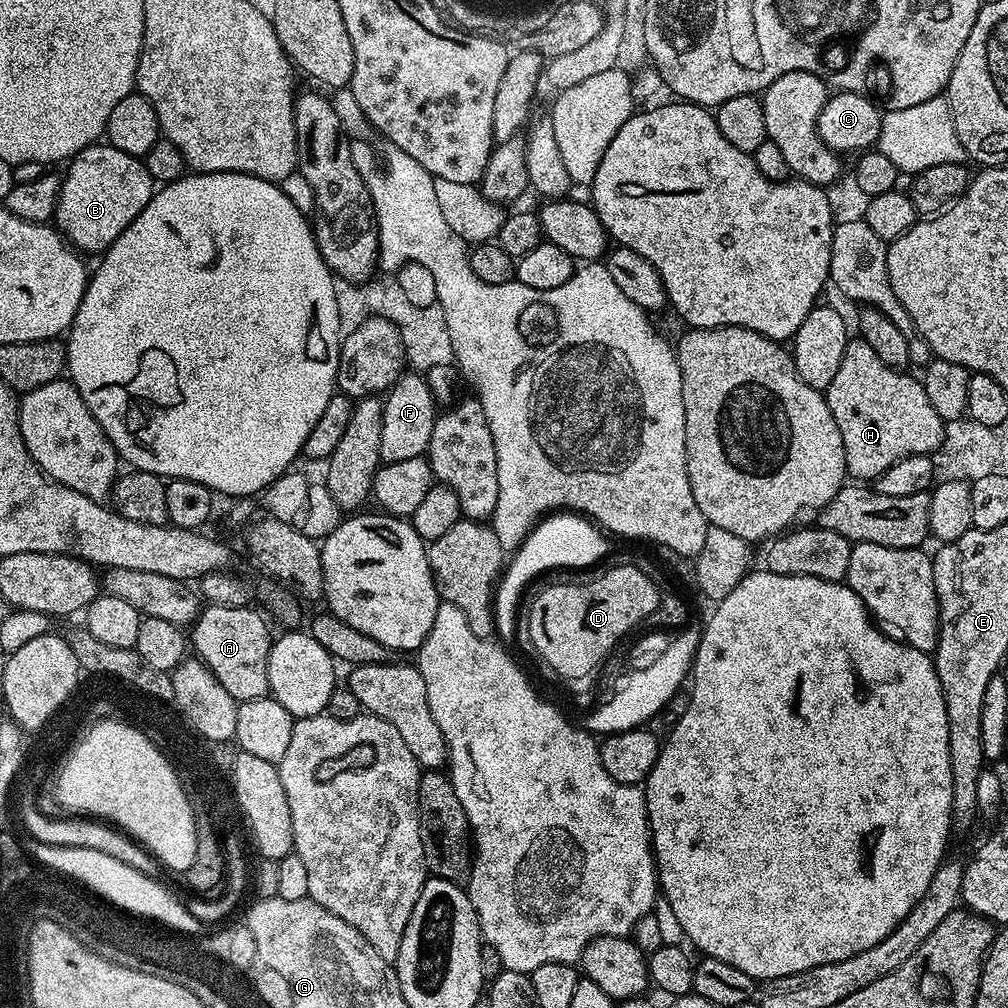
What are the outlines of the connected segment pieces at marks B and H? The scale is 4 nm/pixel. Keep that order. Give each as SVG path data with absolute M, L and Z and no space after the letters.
M107 142L84 148L67 161L66 168L68 173L63 173L56 203L55 227L81 253L103 254L118 234L142 214L146 202L152 197L154 182L141 157L126 154Z
M849 339L826 399L842 434L848 476L853 481L874 482L894 462L935 453L944 443L945 420L930 406L923 383L908 374L886 366L865 340Z

